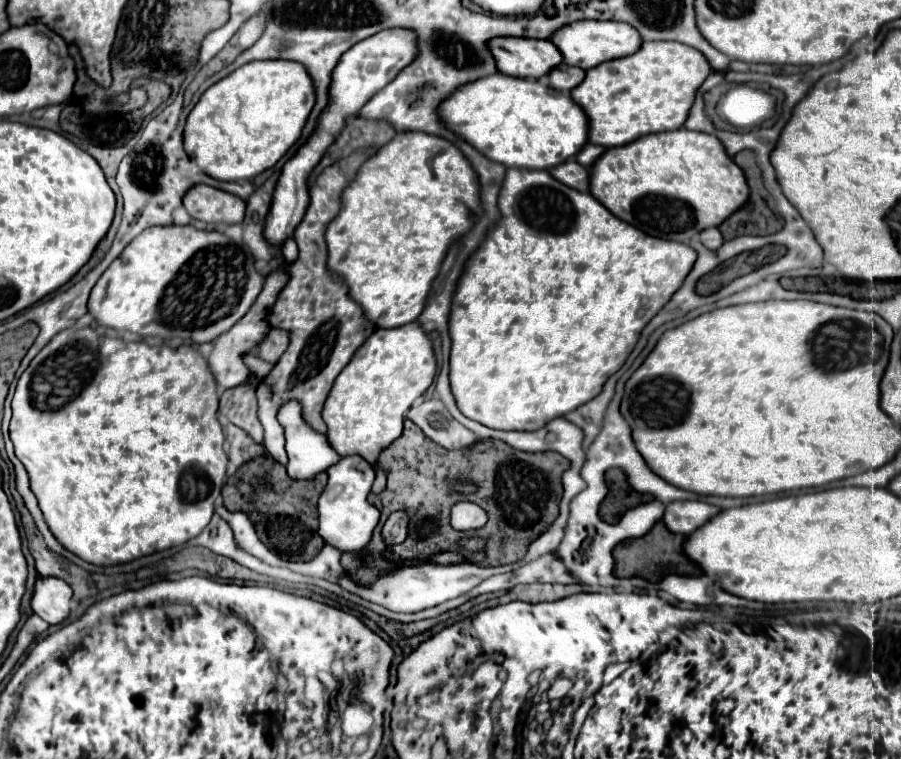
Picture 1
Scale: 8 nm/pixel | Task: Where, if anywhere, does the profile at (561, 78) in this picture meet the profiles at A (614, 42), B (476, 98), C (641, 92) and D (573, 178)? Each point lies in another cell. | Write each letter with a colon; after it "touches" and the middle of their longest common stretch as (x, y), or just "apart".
A: touches (574, 65)
B: touches (556, 89)
C: touches (580, 83)
D: apart

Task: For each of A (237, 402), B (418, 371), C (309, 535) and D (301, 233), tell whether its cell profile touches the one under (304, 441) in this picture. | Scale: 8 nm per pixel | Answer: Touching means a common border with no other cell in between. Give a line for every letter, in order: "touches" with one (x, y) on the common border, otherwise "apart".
A: apart
B: touches (331, 445)
C: touches (301, 479)
D: touches (303, 419)

